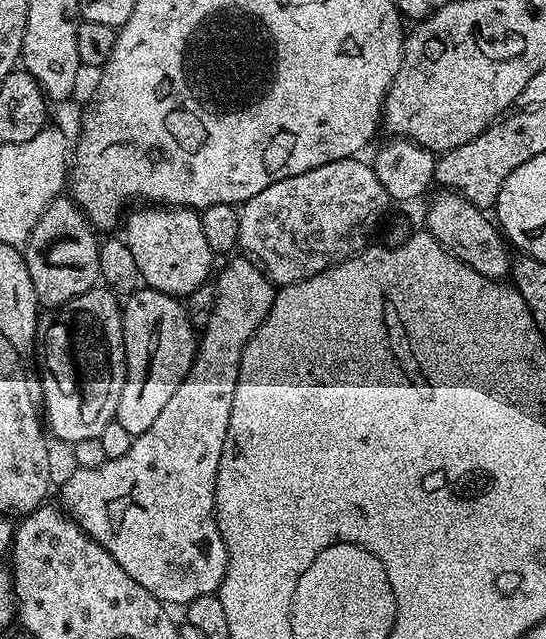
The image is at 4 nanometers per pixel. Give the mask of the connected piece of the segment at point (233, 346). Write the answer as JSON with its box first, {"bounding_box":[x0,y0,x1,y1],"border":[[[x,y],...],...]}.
{"bounding_box":[60,256,275,608],"border":[[[248,256],[237,257],[230,257],[226,261],[230,262],[221,271],[216,271],[215,312],[211,312],[211,320],[207,320],[204,330],[200,331],[191,372],[187,372],[183,384],[175,388],[155,424],[151,424],[147,432],[134,437],[131,448],[127,448],[127,456],[110,458],[99,464],[99,468],[74,469],[74,474],[61,486],[60,505],[77,527],[111,552],[119,568],[123,568],[135,584],[143,584],[151,596],[170,607],[184,608],[199,596],[217,594],[227,572],[229,557],[217,527],[215,509],[219,460],[227,440],[231,400],[235,400],[235,384],[239,380],[243,352],[253,333],[269,315],[275,297],[274,283],[270,282],[265,271]]]}

